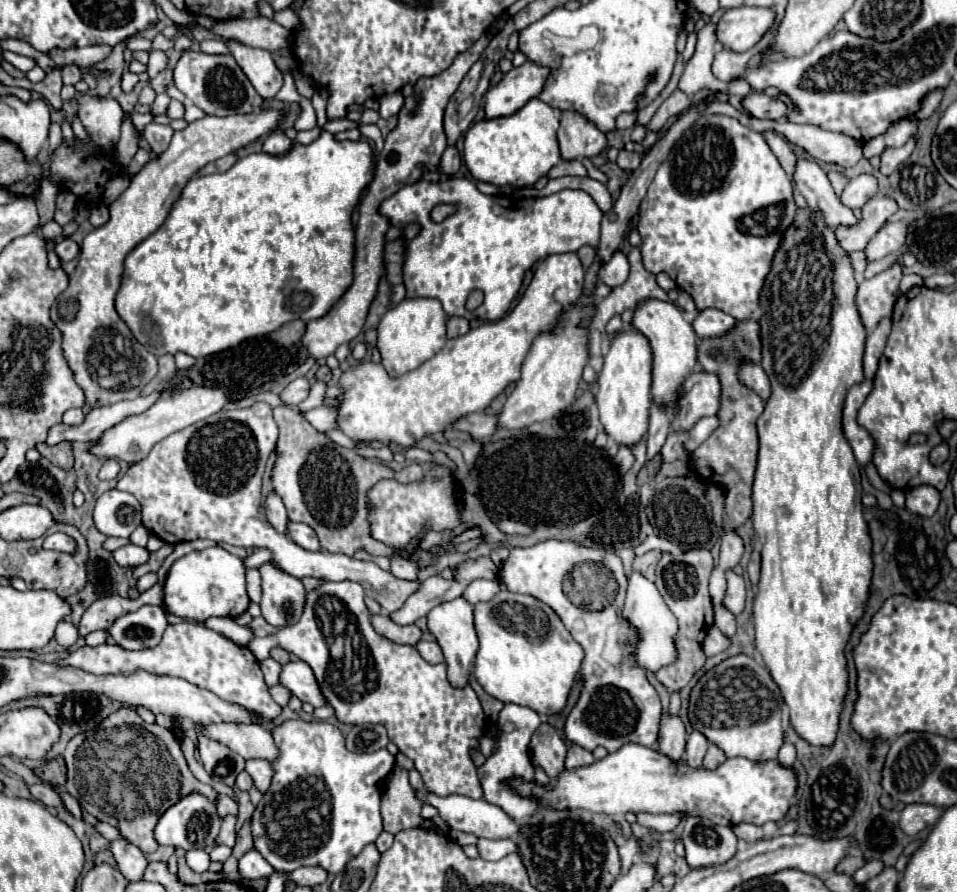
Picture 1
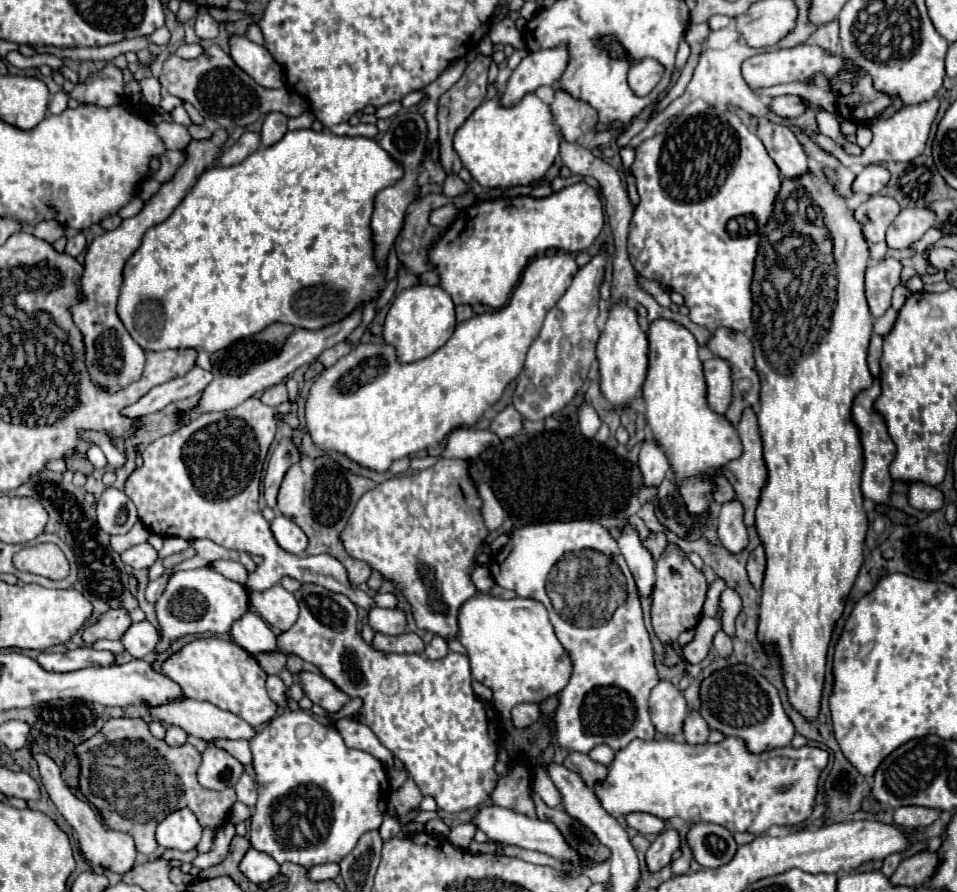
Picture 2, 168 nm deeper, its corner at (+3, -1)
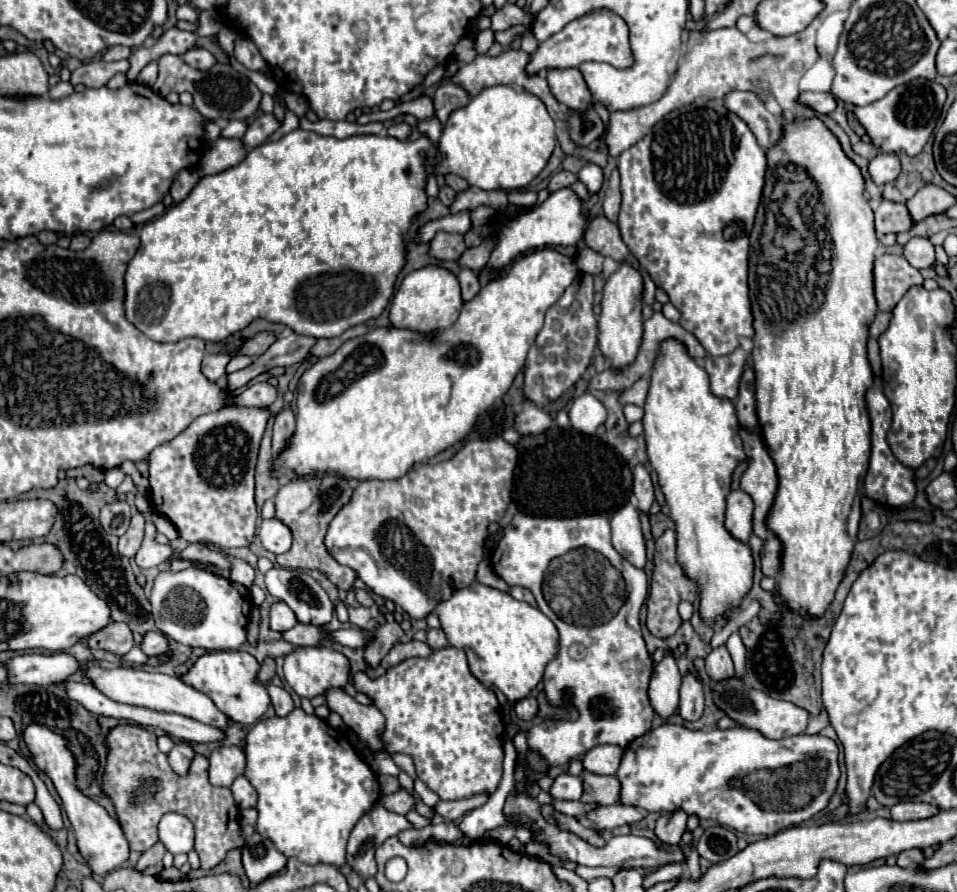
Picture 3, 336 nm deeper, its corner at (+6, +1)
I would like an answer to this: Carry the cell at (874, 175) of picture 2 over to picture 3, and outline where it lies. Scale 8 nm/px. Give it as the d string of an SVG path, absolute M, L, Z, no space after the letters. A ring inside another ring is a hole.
M898 153L876 155L874 159L870 159L868 171L870 171L870 175L872 175L876 185L884 185L888 181L894 181L900 175L900 171L902 171L900 155Z

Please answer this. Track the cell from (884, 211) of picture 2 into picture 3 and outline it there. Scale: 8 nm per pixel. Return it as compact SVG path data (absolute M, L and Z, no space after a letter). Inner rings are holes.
M884 199L874 213L876 213L878 235L902 233L912 227L912 219L910 219L910 213L906 211L904 203L894 203L894 201Z

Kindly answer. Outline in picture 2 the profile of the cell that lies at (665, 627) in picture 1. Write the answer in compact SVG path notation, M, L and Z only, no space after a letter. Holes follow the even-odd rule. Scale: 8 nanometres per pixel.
M627 527L621 537L617 539L621 555L625 557L629 571L637 583L637 591L641 599L647 599L653 595L653 585L655 585L655 563L651 559L651 553L643 547L643 543L639 541L637 533Z

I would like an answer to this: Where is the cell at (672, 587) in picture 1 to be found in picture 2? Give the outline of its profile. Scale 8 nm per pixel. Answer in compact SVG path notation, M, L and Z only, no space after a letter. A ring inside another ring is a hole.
M667 545L663 555L659 557L655 565L655 575L657 583L653 589L653 607L651 607L651 623L657 639L665 645L665 655L663 655L663 665L673 667L683 661L681 649L675 649L677 637L683 631L695 629L701 621L701 611L707 595L707 579L705 575L687 559L687 555L675 547Z

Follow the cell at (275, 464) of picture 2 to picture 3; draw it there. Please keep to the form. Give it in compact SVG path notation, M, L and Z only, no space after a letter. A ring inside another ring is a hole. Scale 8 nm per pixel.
M286 405L276 417L274 417L274 439L272 439L272 449L274 453L282 451L286 447L286 441L294 433L296 427L296 417L290 405Z

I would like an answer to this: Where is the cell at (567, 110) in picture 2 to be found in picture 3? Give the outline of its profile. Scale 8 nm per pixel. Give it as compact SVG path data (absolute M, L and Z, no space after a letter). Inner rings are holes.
M576 67L568 69L546 69L548 85L552 95L570 109L586 111L592 105L592 95Z

